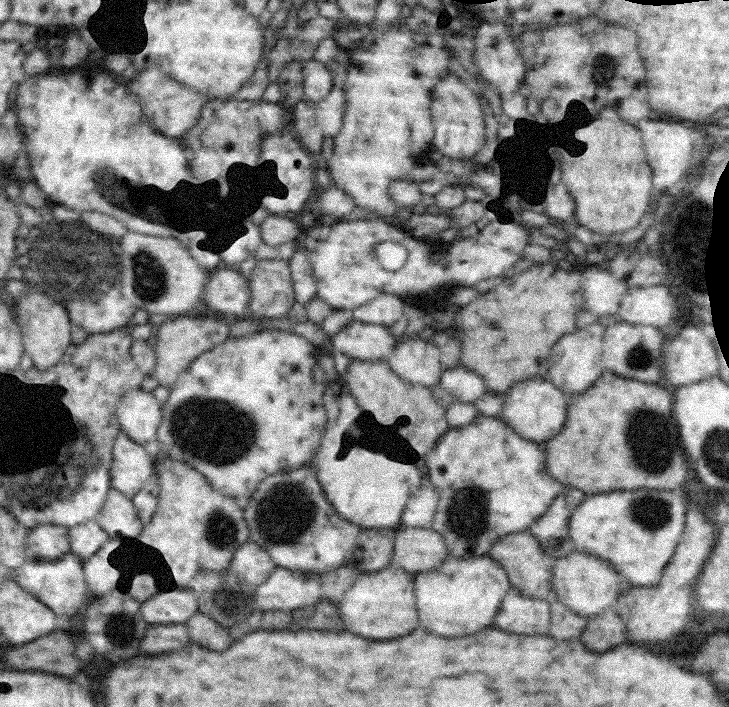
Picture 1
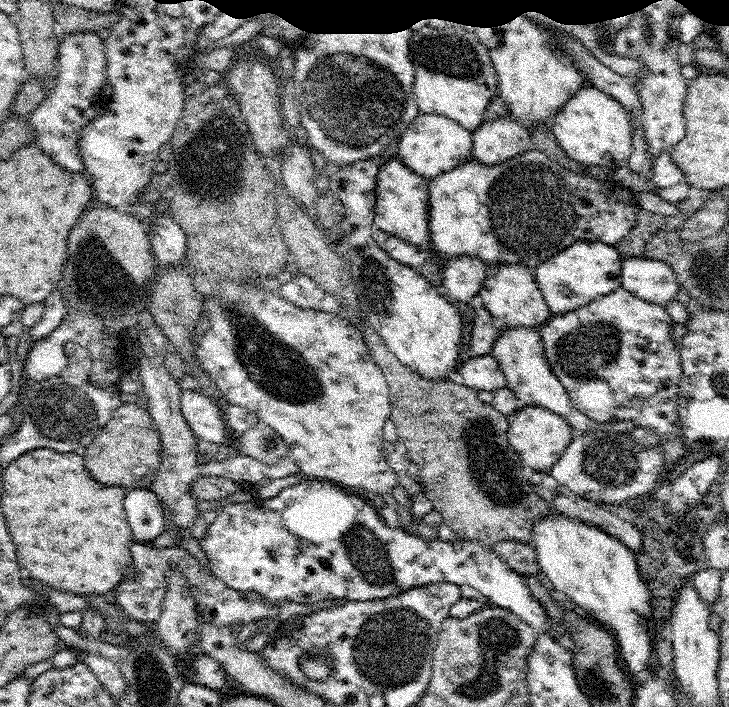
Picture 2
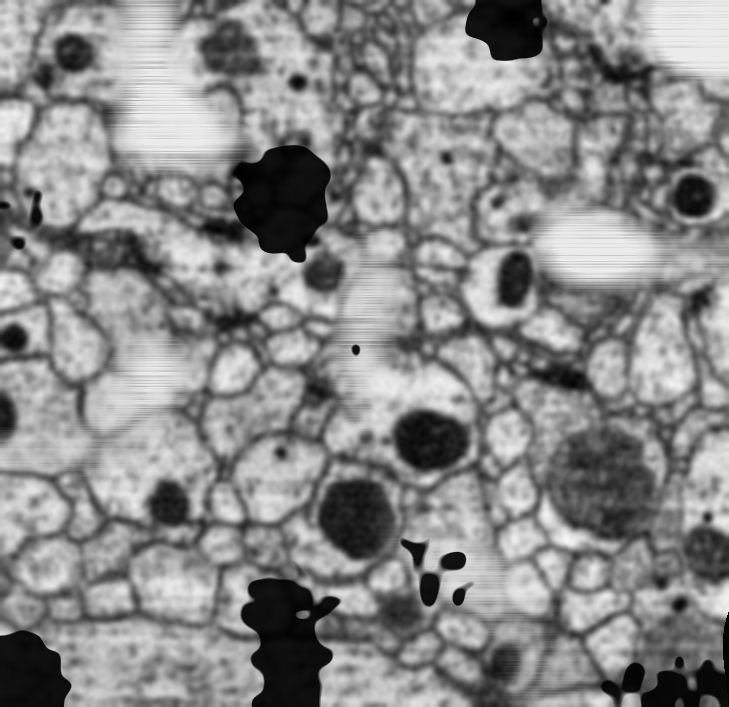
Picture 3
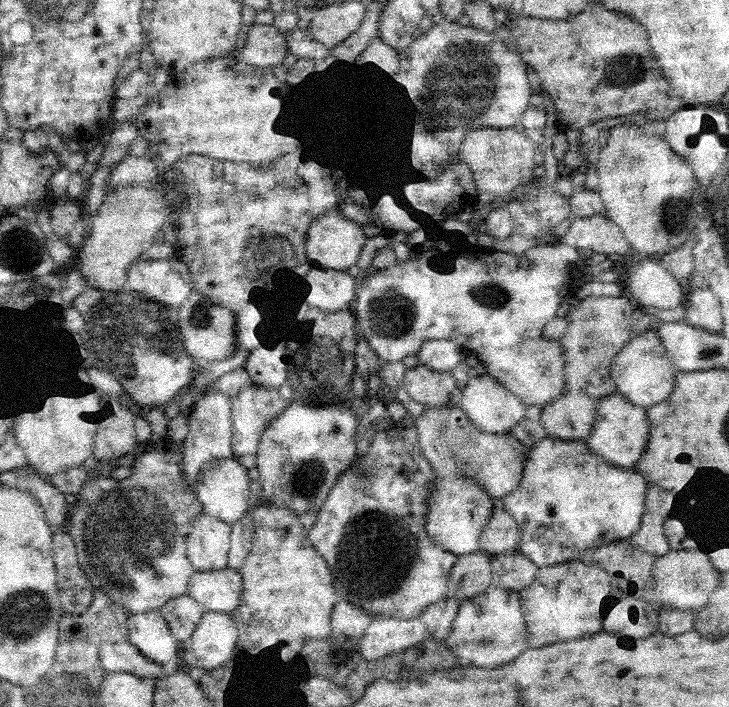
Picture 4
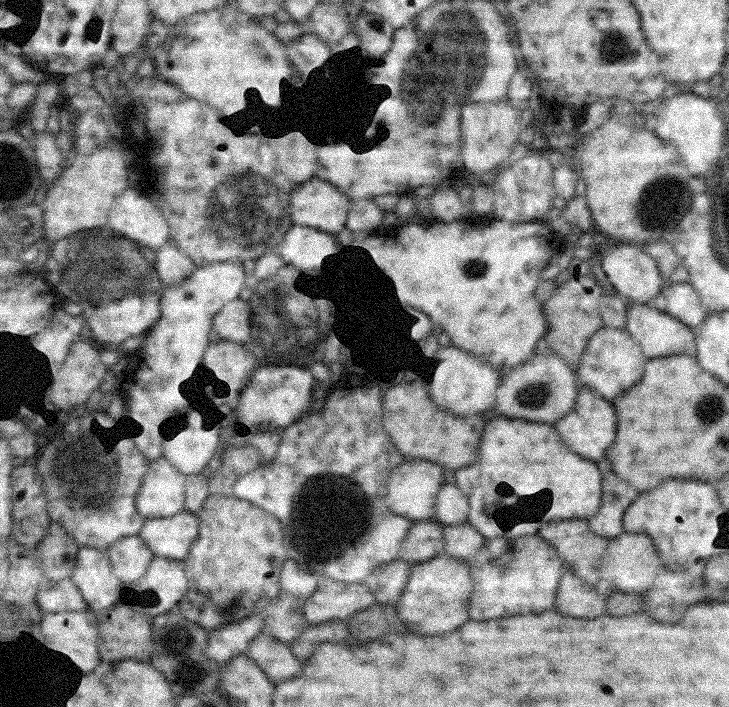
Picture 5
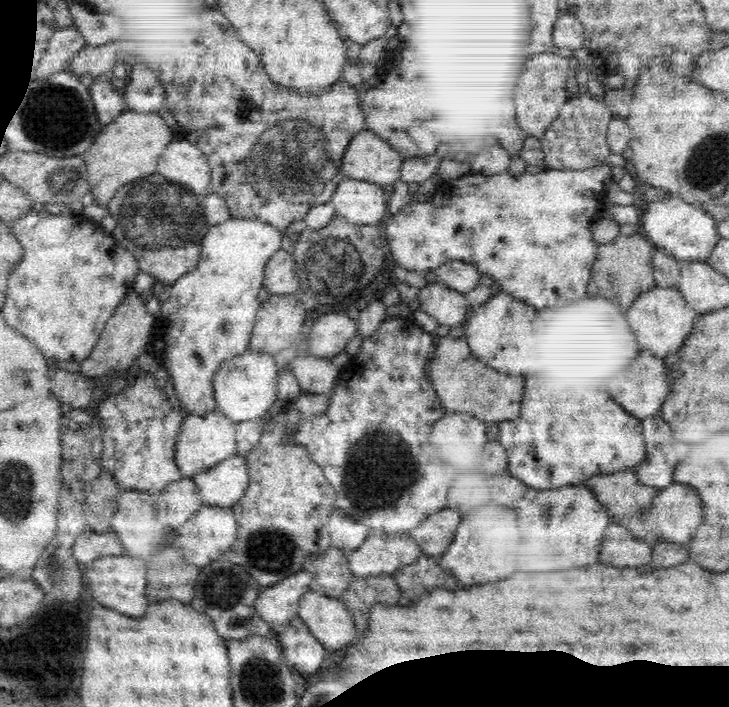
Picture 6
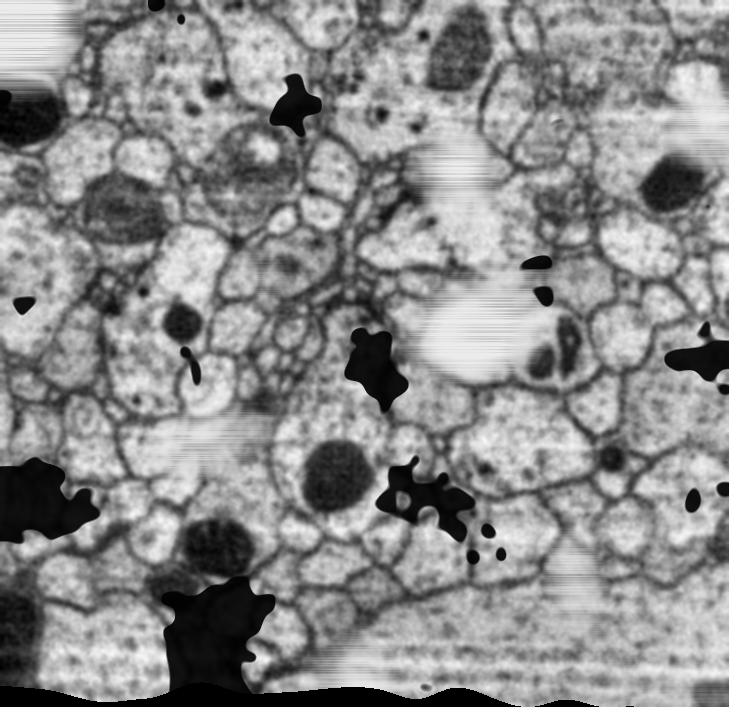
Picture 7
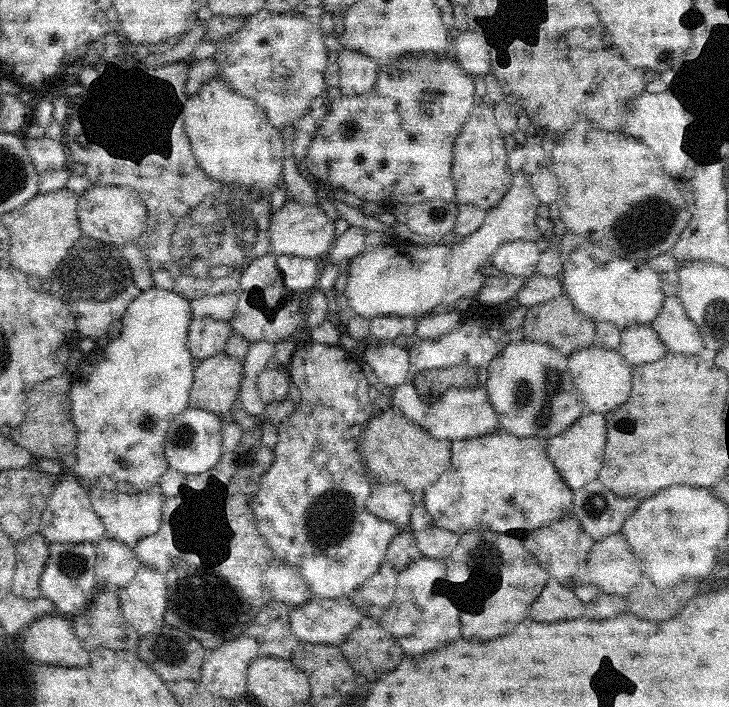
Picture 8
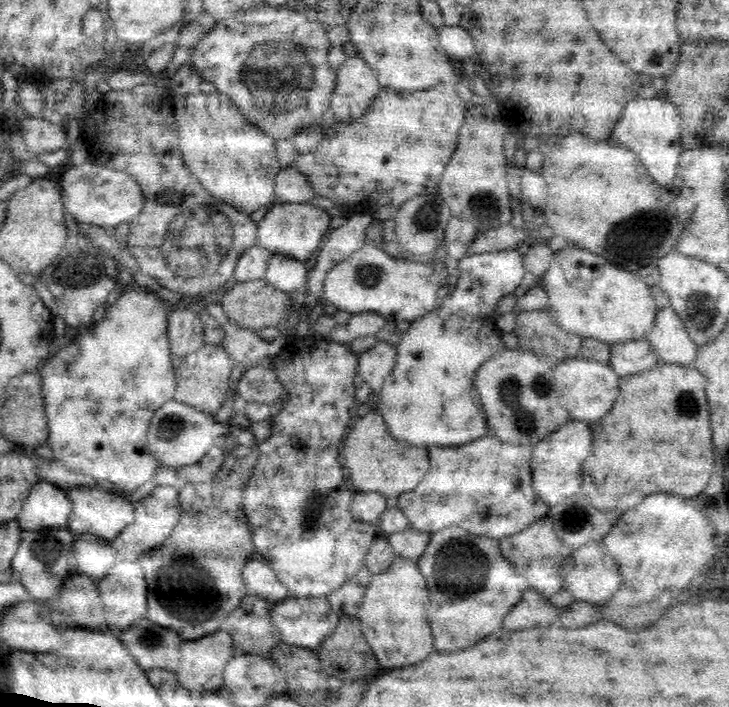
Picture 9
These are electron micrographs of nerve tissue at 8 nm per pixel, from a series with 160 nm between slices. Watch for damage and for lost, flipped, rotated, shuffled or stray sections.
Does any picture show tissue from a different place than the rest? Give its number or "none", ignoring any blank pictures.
2

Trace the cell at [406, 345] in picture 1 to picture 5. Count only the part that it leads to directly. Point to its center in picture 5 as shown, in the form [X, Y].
[457, 381]

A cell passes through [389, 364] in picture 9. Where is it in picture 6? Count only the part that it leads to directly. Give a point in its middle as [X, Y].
[449, 307]

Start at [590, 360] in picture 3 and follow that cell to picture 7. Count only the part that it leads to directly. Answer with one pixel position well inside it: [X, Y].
[73, 363]

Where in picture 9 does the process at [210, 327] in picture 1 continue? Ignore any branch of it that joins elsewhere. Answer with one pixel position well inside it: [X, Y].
[203, 378]

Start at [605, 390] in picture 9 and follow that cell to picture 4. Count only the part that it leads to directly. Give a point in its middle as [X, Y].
[643, 373]

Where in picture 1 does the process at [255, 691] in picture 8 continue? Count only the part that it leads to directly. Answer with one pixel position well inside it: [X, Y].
[204, 631]

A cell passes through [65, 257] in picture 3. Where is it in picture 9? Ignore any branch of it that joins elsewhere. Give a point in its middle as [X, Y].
[587, 296]

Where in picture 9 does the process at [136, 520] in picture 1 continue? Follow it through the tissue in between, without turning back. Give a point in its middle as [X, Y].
[157, 516]

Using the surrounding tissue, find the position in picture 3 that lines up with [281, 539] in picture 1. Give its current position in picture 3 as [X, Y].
[360, 540]

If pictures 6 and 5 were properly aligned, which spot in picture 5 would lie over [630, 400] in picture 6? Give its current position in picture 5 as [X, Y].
[584, 454]

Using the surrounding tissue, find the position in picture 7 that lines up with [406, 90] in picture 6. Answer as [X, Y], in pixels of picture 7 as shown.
[369, 89]

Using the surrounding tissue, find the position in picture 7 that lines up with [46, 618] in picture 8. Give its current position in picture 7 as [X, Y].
[60, 559]

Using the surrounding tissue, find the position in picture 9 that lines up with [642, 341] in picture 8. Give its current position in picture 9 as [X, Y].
[626, 344]

